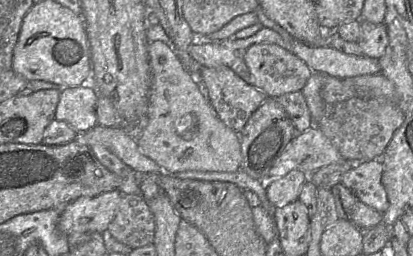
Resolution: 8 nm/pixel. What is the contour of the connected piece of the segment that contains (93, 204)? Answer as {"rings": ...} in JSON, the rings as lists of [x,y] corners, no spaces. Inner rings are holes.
{"rings":[[[119,190],[98,196],[80,197],[64,206],[57,228],[66,236],[72,233],[106,233],[122,198]]]}

